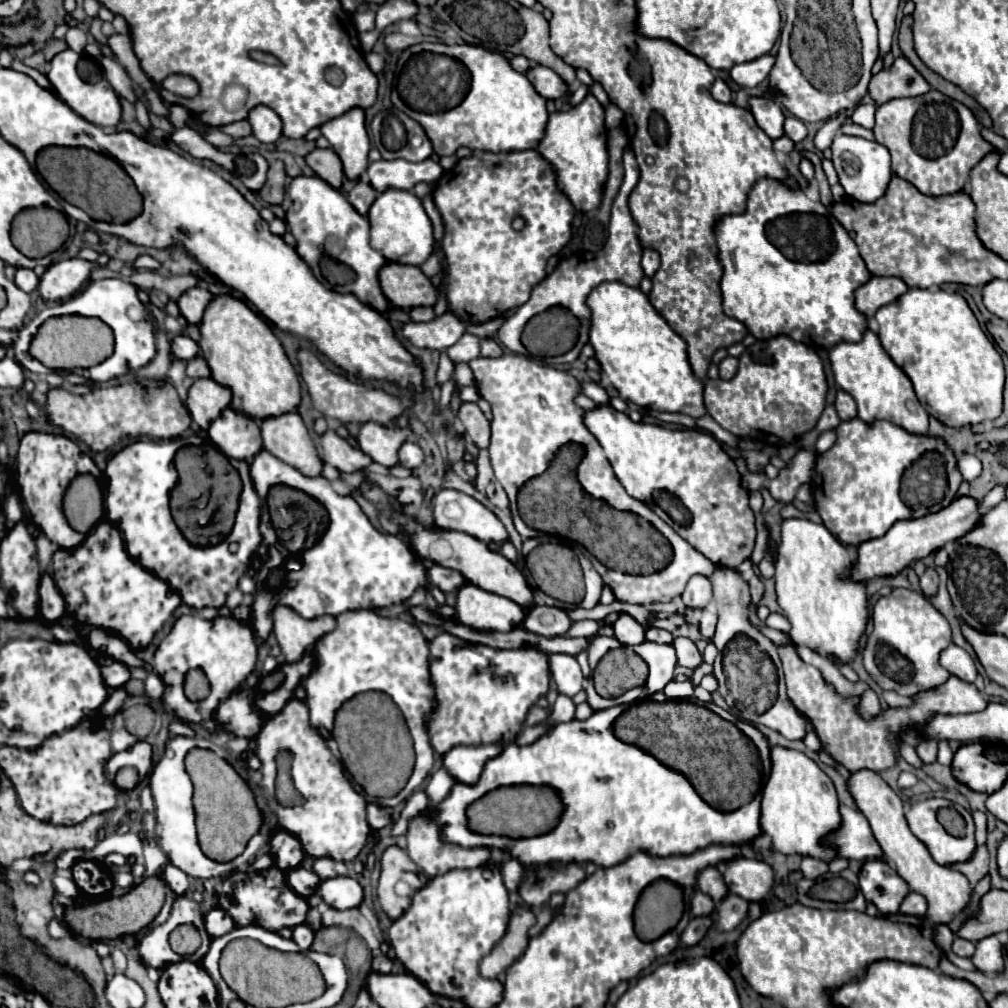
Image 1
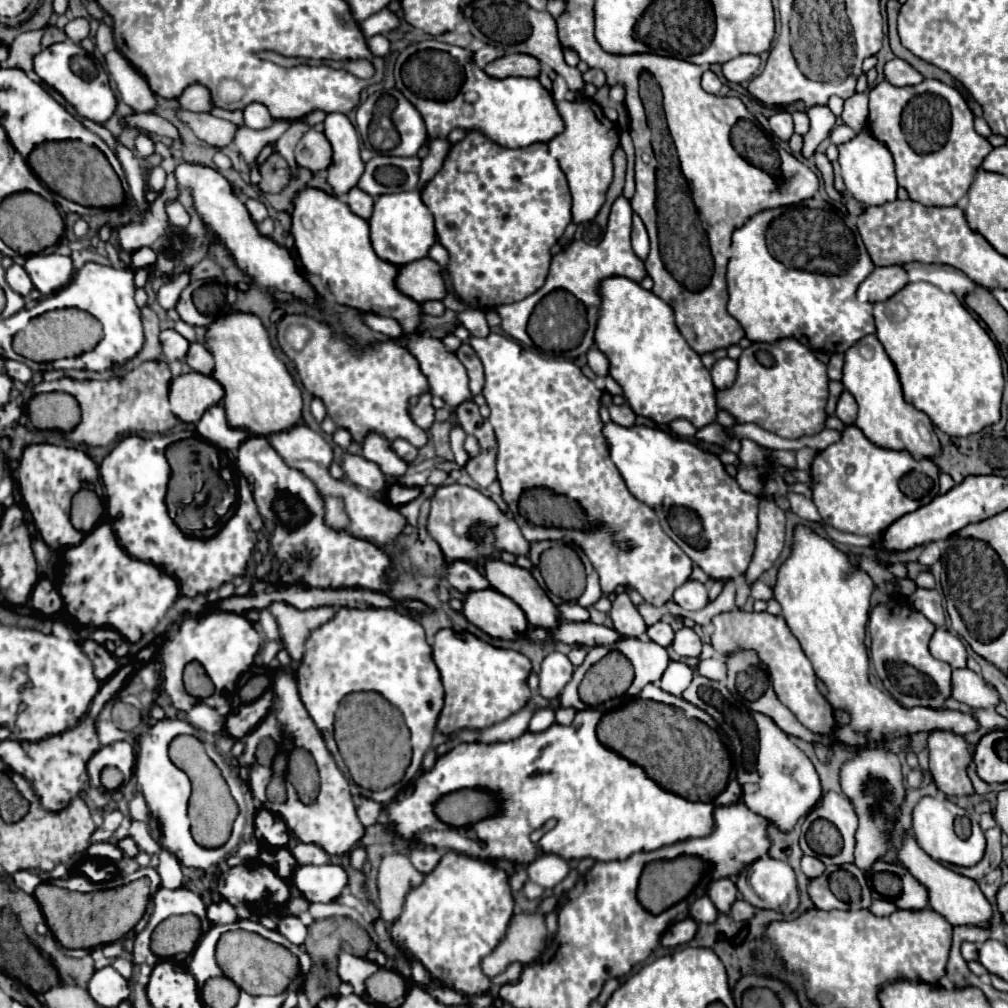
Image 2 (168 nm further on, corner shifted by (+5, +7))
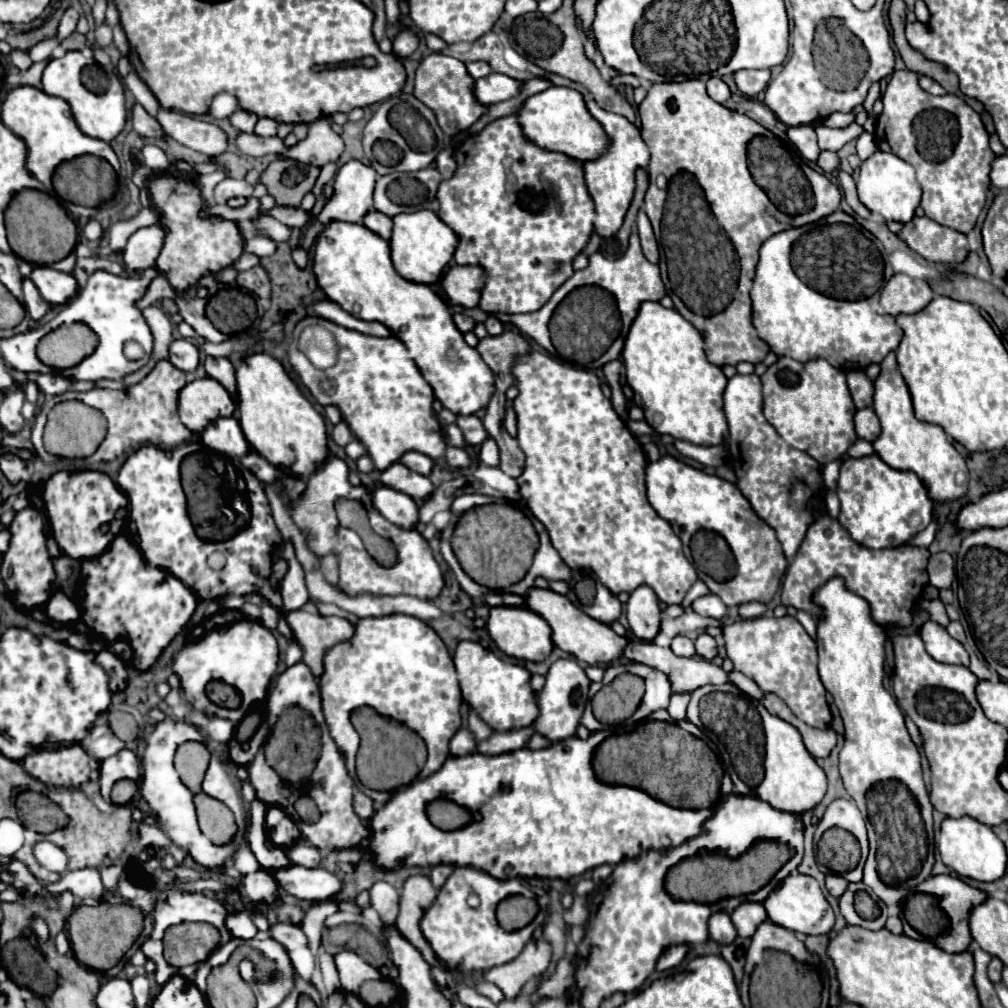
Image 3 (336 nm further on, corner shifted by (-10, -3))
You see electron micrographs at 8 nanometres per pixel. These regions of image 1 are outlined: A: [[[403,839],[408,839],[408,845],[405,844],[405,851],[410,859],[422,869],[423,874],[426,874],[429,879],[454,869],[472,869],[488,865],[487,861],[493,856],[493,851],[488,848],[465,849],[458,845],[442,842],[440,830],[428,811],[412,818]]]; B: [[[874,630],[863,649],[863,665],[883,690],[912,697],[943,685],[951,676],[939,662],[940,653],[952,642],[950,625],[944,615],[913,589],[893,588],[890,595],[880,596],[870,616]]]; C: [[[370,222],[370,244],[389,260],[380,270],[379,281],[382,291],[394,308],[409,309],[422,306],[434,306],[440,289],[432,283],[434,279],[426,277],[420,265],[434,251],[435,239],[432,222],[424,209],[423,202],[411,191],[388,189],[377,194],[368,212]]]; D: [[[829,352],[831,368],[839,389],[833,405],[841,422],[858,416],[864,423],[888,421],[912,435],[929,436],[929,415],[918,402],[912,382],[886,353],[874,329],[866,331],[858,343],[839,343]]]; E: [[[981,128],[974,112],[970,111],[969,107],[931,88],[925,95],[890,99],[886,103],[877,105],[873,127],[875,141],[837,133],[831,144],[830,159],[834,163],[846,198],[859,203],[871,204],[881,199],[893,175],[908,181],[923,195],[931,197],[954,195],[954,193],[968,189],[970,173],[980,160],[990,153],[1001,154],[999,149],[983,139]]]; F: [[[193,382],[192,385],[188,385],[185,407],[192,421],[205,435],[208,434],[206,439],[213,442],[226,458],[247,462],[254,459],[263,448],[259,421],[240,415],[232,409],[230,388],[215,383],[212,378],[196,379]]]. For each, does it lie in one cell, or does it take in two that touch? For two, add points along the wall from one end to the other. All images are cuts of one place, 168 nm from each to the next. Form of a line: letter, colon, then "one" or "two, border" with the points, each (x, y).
A: one
B: one
C: two, border (389, 262), (400, 262), (418, 266)
D: two, border (839, 389), (843, 389), (853, 399), (857, 415)
E: two, border (875, 141), (879, 142), (889, 153), (890, 168), (894, 174)
F: two, border (230, 406), (216, 418), (205, 431)

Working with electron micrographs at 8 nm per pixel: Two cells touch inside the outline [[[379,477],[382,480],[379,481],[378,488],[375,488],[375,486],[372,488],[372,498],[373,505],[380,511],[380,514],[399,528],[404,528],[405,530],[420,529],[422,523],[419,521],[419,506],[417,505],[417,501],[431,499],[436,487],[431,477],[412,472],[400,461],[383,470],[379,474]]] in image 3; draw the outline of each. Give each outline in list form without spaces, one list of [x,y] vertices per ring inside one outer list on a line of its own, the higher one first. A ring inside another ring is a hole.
[[[400,461],[383,470],[379,474],[379,477],[382,478],[379,484],[402,492],[402,494],[407,494],[409,498],[413,498],[415,501],[431,499],[436,487],[431,477],[412,472],[412,470],[406,468]]]
[[[378,484],[377,487],[372,488],[373,505],[382,516],[405,530],[421,528],[417,501],[388,486]]]

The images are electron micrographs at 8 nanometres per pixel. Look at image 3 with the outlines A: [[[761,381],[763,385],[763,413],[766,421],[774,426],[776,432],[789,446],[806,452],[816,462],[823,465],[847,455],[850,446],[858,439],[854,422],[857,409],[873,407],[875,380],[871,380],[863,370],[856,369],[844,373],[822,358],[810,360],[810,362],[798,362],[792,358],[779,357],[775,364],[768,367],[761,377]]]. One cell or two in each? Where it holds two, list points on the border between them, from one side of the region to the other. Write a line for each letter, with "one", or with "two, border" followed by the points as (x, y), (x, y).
A: two, border (847, 373), (846, 384), (856, 409)

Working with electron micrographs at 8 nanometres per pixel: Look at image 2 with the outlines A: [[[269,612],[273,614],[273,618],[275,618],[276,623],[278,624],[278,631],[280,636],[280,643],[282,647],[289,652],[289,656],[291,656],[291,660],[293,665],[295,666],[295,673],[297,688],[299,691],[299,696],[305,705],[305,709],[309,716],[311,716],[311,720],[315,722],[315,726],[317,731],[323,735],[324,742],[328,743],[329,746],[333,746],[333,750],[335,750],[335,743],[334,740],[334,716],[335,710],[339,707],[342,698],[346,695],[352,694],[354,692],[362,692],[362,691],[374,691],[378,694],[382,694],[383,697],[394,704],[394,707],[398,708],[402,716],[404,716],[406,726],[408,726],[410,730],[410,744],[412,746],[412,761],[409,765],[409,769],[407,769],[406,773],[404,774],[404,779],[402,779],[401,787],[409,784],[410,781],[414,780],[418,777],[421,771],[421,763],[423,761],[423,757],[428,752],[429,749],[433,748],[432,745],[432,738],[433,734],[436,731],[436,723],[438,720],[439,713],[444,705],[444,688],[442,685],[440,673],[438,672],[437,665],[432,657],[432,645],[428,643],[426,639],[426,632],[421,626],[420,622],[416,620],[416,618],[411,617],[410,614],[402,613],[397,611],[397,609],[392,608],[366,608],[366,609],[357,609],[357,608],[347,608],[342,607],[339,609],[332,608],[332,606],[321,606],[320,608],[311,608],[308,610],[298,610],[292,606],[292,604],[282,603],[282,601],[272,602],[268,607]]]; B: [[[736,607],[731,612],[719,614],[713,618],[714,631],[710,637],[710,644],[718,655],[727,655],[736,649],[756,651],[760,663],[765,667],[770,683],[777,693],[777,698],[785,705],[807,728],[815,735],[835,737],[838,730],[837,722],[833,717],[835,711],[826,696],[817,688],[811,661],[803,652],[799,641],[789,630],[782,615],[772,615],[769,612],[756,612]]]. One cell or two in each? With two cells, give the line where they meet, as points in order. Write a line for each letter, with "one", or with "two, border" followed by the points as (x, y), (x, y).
A: two, border (336, 609), (330, 619), (316, 627), (305, 638), (303, 653), (296, 666)
B: one

